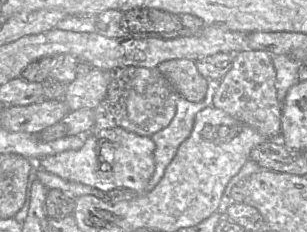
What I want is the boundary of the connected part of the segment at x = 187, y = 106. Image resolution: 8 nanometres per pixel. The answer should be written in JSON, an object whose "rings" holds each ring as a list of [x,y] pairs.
{"rings":[[[209,80],[207,93],[201,102],[192,102],[180,96],[177,111],[171,123],[151,136],[155,143],[155,170],[145,192],[153,190],[160,182],[179,146],[190,136],[196,114],[202,109],[212,106],[214,94],[219,86],[220,80]]]}

